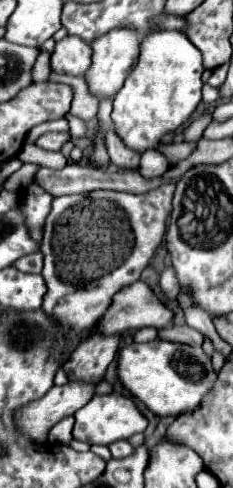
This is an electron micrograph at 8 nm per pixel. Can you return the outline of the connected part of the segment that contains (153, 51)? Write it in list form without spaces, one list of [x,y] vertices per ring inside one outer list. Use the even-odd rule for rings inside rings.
[[[160,30],[158,34],[152,34],[140,42],[140,58],[130,76],[124,80],[124,86],[114,96],[114,110],[112,110],[112,130],[122,138],[122,142],[136,150],[138,154],[144,154],[146,150],[158,150],[164,136],[168,132],[176,132],[196,110],[202,96],[202,54],[200,50],[180,32],[176,30]]]

